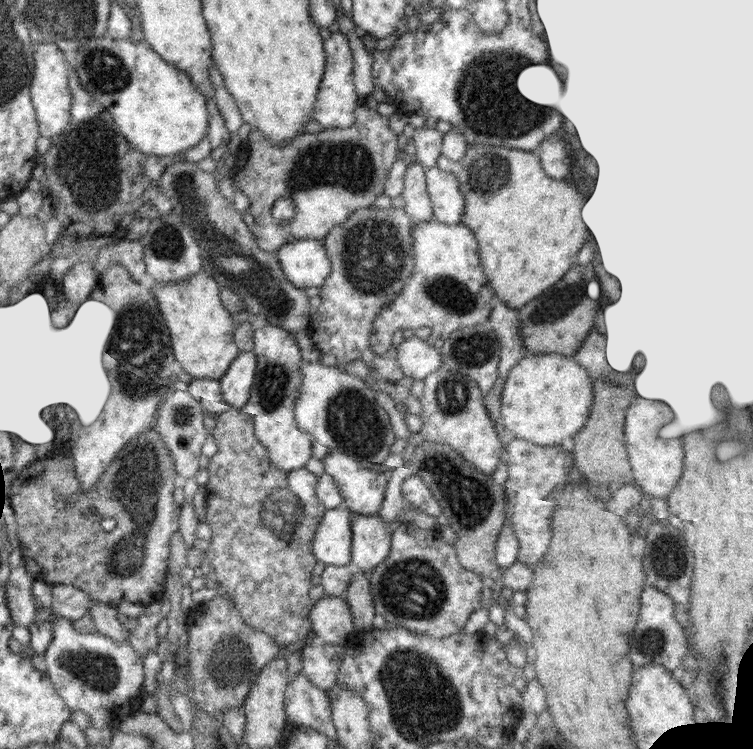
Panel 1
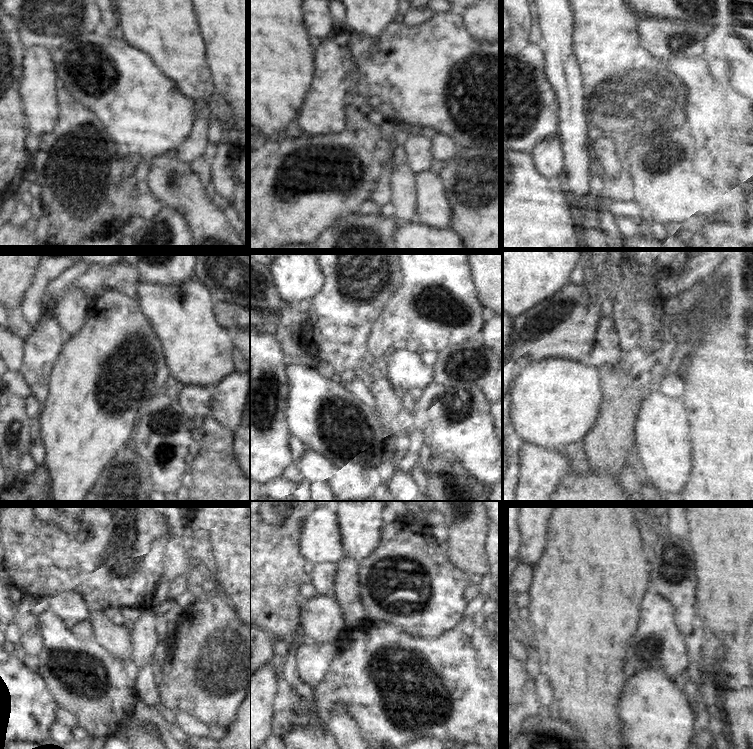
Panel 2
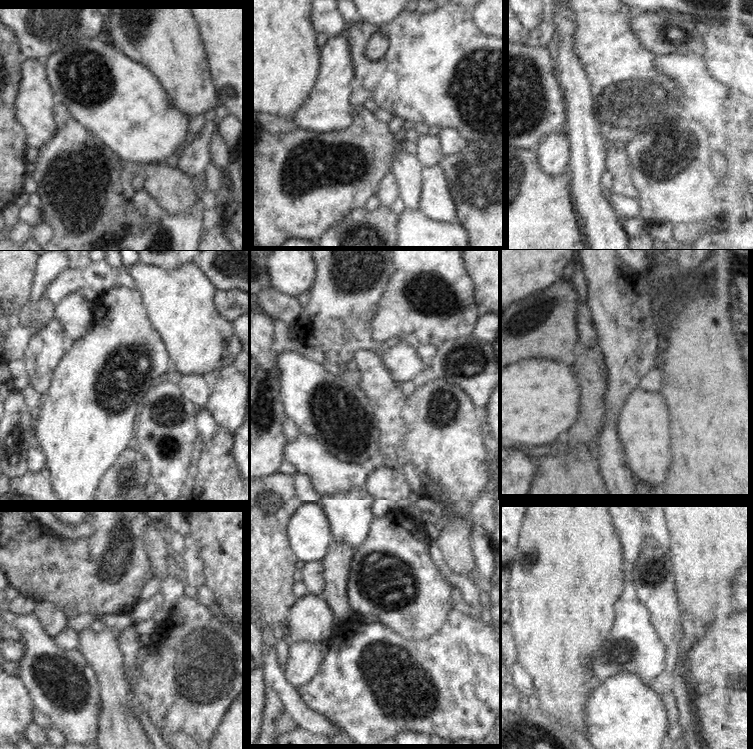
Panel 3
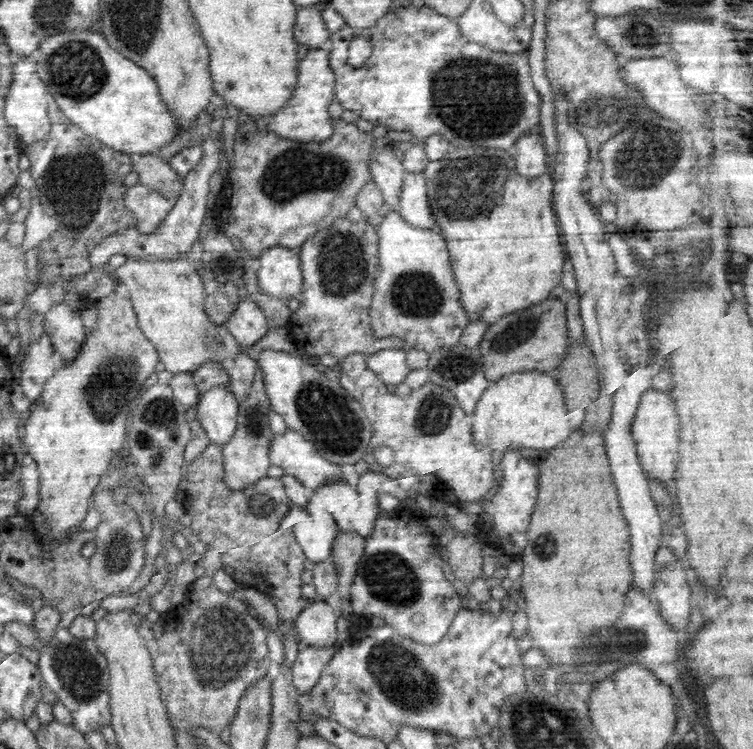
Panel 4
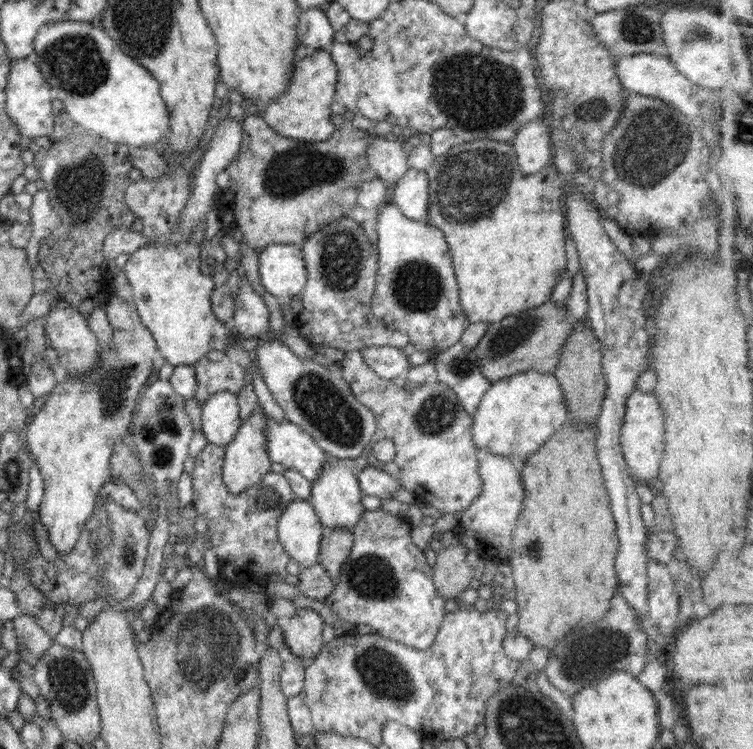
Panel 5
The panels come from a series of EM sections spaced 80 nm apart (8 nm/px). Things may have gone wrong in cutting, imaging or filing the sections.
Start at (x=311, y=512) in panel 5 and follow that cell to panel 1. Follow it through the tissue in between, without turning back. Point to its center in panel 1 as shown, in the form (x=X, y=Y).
(x=332, y=544)

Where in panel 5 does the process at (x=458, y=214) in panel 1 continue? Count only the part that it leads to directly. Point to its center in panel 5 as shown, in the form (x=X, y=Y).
(x=411, y=194)

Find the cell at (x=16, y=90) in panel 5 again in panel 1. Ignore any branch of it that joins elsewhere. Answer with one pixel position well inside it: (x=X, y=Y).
(x=50, y=93)

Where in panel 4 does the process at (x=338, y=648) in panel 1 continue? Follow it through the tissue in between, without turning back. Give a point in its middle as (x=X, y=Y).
(x=311, y=661)

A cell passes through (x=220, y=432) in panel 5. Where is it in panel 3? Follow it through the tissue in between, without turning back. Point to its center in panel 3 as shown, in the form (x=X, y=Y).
(x=229, y=398)

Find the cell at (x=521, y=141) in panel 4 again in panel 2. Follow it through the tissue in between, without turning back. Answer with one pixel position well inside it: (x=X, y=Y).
(x=548, y=155)

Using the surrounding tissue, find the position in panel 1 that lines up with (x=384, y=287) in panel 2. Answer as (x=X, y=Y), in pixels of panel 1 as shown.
(x=385, y=276)

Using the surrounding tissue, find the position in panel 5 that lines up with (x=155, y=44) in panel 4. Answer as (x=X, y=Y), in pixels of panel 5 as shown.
(x=164, y=40)

